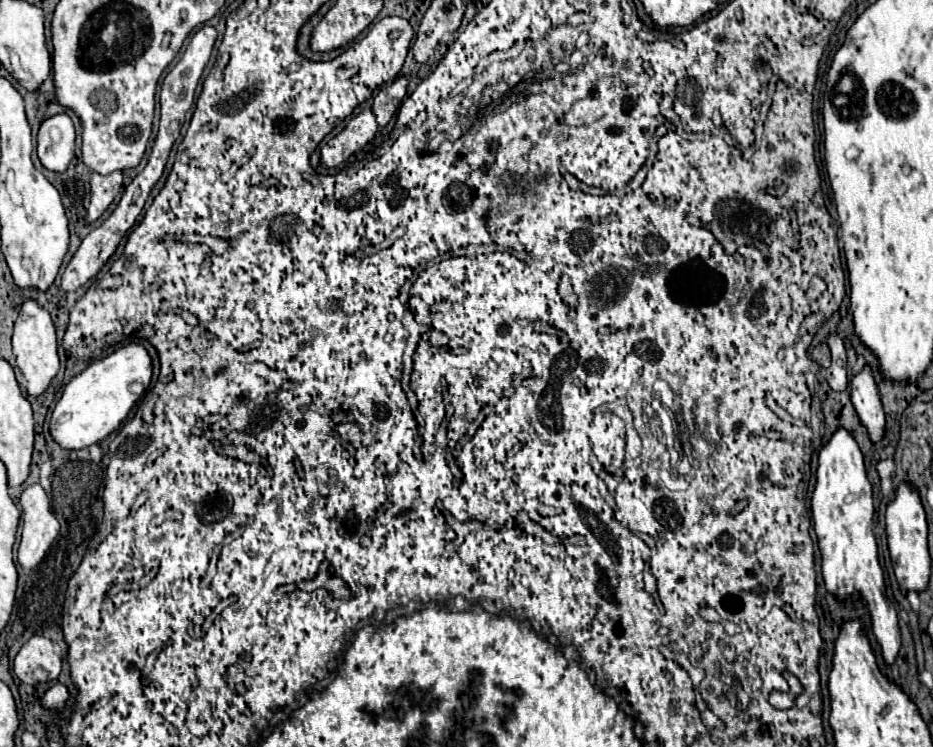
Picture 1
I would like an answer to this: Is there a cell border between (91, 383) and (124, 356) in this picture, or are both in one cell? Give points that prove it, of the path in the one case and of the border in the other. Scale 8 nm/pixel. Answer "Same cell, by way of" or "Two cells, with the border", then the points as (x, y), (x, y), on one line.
Same cell, by way of (111, 376)

